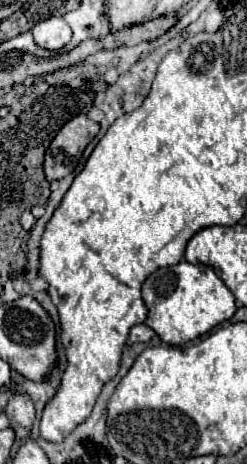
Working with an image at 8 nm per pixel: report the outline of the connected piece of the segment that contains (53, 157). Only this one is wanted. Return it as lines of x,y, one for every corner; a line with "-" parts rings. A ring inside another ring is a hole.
86,115
70,119
54,137
46,151
44,173
48,181
60,181
70,175
82,159
86,145
98,135
100,125

